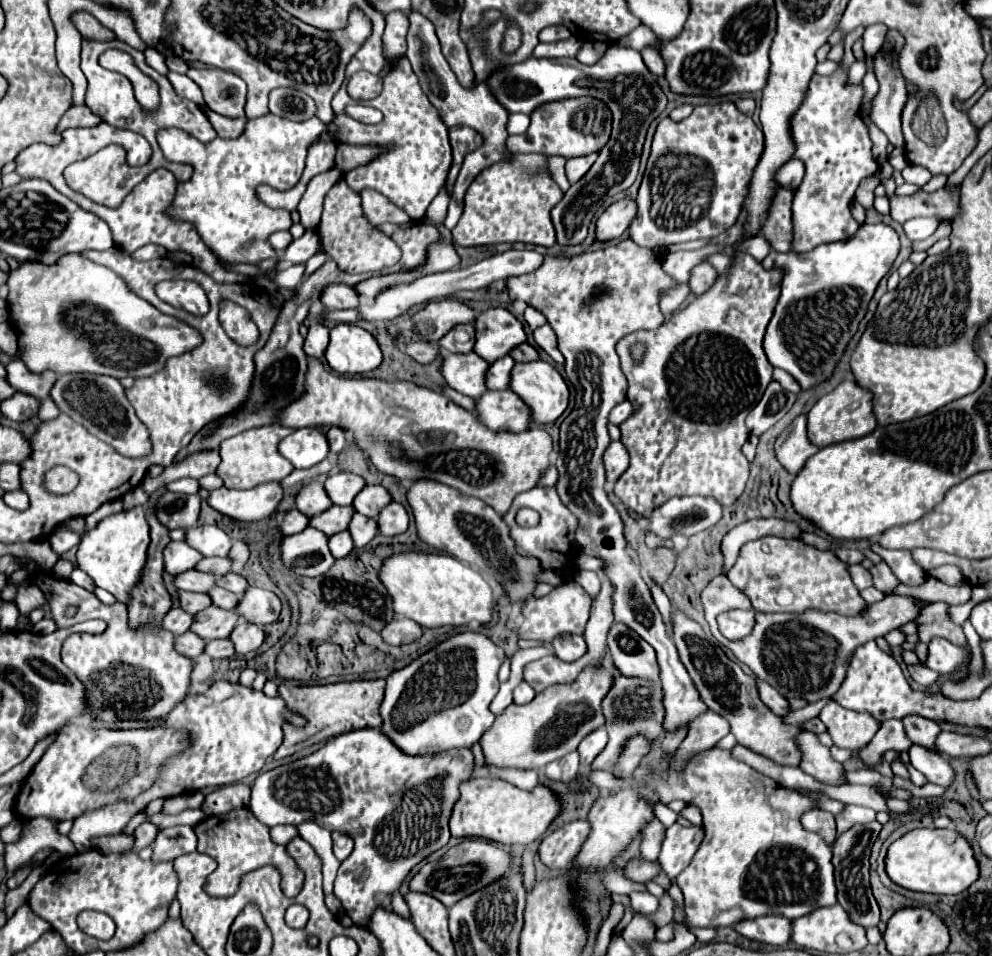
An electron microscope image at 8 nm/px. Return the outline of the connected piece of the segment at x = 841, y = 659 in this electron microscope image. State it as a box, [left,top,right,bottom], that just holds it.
[702,576,922,702]

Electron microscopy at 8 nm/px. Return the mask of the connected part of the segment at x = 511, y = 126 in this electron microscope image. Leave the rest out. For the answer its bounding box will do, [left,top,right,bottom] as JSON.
[508,114,530,134]

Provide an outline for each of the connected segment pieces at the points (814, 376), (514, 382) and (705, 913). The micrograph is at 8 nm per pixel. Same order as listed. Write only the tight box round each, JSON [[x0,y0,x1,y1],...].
[[762,224,900,388],[510,360,568,422],[636,746,838,928]]

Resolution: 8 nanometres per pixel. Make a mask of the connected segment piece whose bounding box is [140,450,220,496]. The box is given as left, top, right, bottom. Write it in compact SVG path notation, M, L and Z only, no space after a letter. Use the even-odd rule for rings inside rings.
M200 450L196 454L188 454L188 458L182 458L180 462L174 462L172 466L164 468L160 476L145 476L140 484L140 488L152 496L152 492L160 490L160 486L166 486L174 480L180 478L202 478L206 474L212 474L220 464L220 454L218 450Z

